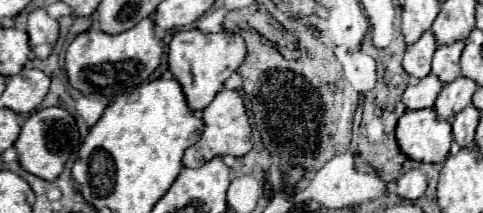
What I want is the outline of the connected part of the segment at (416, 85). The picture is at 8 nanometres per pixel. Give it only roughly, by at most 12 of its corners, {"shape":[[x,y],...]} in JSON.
{"shape":[[428,75],[402,93],[408,111],[434,105],[442,81]]}

